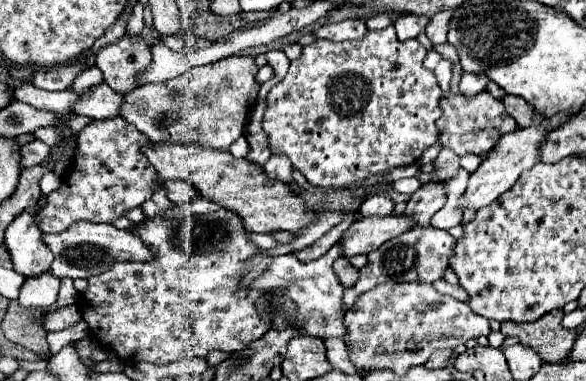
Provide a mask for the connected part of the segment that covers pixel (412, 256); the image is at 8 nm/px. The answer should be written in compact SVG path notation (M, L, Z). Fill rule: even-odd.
M433 226L427 228L413 228L401 236L395 238L395 244L383 244L377 250L373 250L371 254L367 254L367 264L359 270L361 276L359 280L345 290L343 294L343 310L347 312L361 294L365 294L367 290L375 288L377 284L383 282L427 282L433 284L435 280L439 280L443 276L443 272L449 268L449 258L451 258L451 248L455 244L455 238L445 232L445 230L437 230Z

